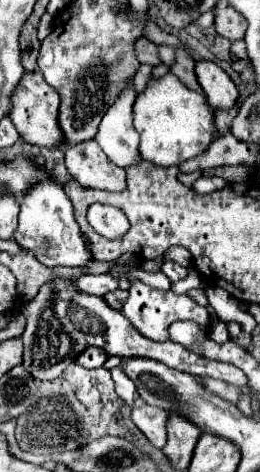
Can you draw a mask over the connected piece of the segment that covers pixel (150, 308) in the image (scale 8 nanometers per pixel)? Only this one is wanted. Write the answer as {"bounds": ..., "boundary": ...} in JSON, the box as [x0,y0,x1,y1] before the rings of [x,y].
{"bounds":[121,279,209,341],"boundary":[[[133,279],[131,281],[129,297],[123,303],[123,309],[121,311],[135,325],[135,329],[139,333],[143,333],[151,341],[167,341],[167,327],[169,327],[169,323],[181,321],[181,319],[197,321],[203,329],[209,329],[209,313],[207,313],[205,307],[197,305],[187,295],[175,295],[173,291],[157,291],[157,289],[151,289],[147,285],[143,285],[143,281],[139,281],[139,279]]]}

